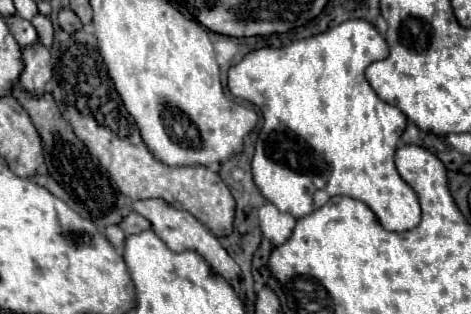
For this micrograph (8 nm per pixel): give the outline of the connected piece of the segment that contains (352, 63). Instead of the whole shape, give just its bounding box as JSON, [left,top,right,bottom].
[229,19,421,231]

